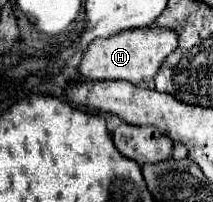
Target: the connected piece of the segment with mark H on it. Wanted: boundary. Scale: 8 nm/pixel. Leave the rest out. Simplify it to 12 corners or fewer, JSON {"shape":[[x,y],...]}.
{"shape":[[129,29],[93,41],[79,63],[91,81],[151,81],[177,33]]}

